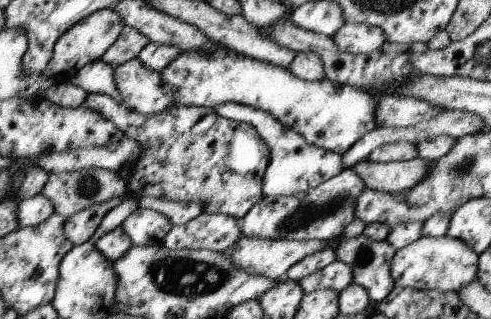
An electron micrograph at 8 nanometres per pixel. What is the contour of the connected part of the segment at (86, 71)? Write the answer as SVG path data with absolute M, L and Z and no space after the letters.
M98 59L90 62L90 64L86 64L86 66L82 66L70 78L69 82L80 88L84 88L87 94L98 93L108 95L120 103L120 94L116 92L112 74L114 74L114 71L110 64L106 64L106 62L104 63Z

